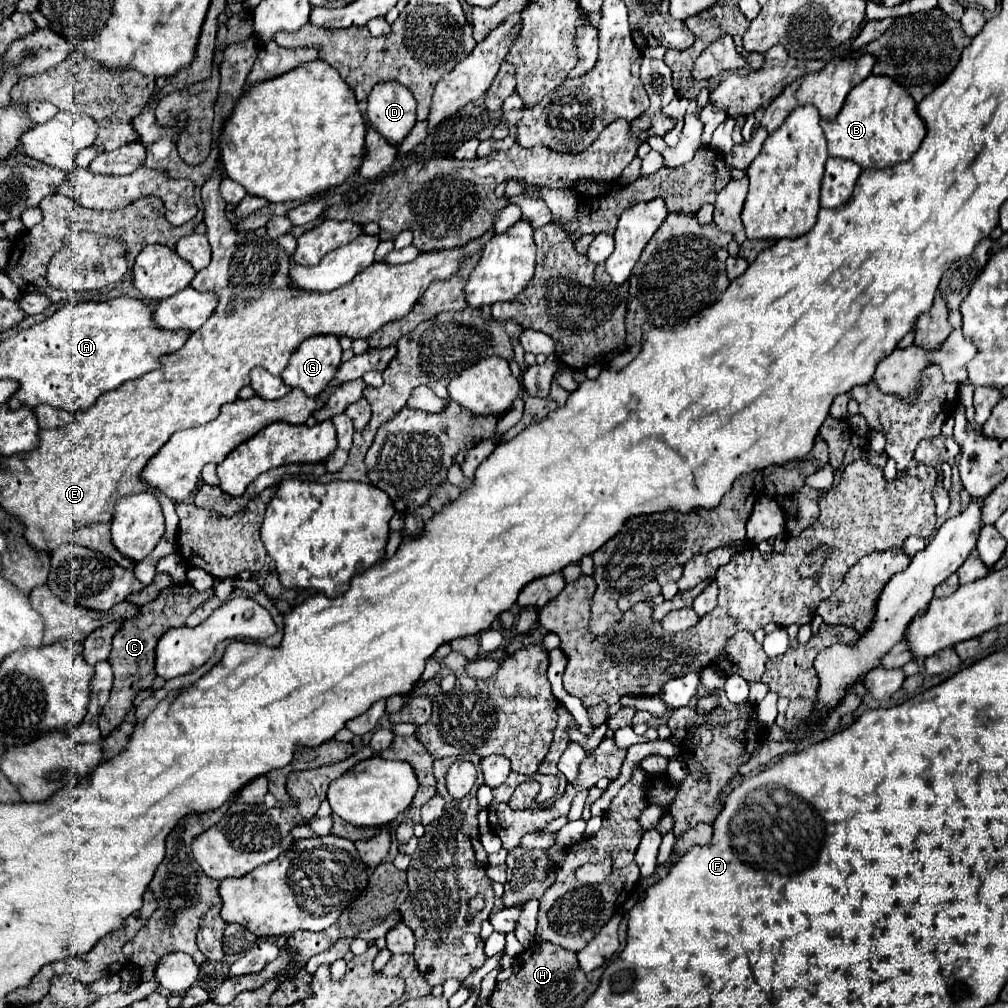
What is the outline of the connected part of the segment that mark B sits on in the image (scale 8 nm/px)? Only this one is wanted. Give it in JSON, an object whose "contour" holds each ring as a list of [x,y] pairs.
{"contour":[[[869,75],[863,83],[853,87],[839,115],[833,121],[821,119],[821,127],[829,143],[829,157],[851,159],[863,169],[887,169],[909,161],[927,133],[925,123],[917,115],[913,97],[893,79],[879,75]]]}

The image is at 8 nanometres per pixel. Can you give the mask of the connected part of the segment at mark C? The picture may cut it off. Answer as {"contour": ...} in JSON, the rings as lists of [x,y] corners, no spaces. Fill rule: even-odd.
{"contour":[[[191,583],[173,585],[173,587],[167,587],[165,591],[161,591],[155,601],[143,605],[137,617],[133,617],[133,619],[123,623],[121,631],[113,637],[113,649],[111,649],[111,655],[109,655],[109,663],[113,667],[115,681],[113,681],[111,697],[105,703],[101,715],[99,715],[99,729],[101,729],[103,737],[107,737],[115,727],[119,727],[119,723],[125,717],[125,713],[133,705],[135,695],[139,691],[151,687],[151,681],[155,679],[155,673],[153,673],[153,667],[155,667],[155,645],[157,645],[159,637],[167,629],[183,627],[187,615],[191,615],[211,595],[213,595],[213,589],[209,589],[205,593],[199,593],[199,591],[195,591],[195,587]]]}

